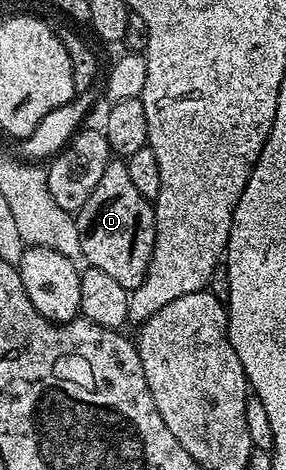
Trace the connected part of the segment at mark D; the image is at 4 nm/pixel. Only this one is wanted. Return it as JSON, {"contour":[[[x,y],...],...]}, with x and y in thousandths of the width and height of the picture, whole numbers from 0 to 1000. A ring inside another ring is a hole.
{"contour":[[[392,338],[367,355],[367,366],[353,372],[350,387],[339,389],[339,398],[325,398],[325,415],[311,415],[311,423],[297,423],[297,432],[280,440],[269,455],[269,468],[276,472],[276,506],[283,509],[283,526],[290,528],[283,540],[287,553],[304,553],[301,562],[315,566],[315,570],[367,577],[367,585],[409,594],[409,602],[423,602],[423,611],[437,617],[455,619],[479,611],[493,611],[493,602],[514,591],[521,560],[528,557],[528,545],[535,543],[535,517],[542,515],[542,447],[531,430],[510,428],[479,406],[479,396],[462,387],[451,364],[444,362],[441,340]]]}

